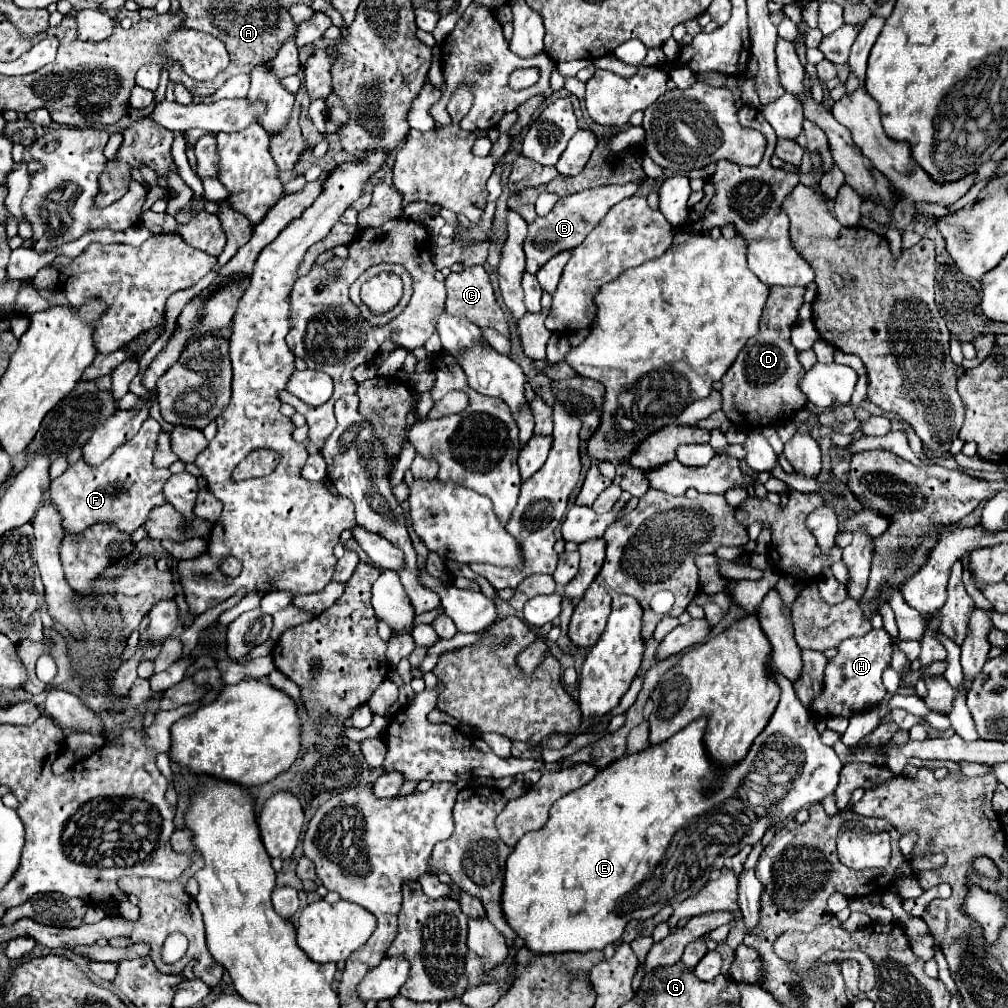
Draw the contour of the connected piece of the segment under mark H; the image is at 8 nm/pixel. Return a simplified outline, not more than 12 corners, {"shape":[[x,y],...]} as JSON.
{"shape":[[884,629],[844,639],[810,705],[818,717],[852,717],[886,697]]}

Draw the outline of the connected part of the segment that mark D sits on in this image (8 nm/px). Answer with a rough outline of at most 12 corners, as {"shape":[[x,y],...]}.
{"shape":[[770,287],[760,333],[722,377],[744,429],[806,405],[790,341],[802,287]]}

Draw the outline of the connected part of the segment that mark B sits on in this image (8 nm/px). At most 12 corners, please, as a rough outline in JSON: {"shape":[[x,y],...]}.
{"shape":[[638,183],[560,199],[524,241],[526,271],[576,249]]}

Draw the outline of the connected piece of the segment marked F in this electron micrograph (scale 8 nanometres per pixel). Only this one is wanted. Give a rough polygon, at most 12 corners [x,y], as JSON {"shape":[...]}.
{"shape":[[160,425],[92,469],[50,483],[64,533],[100,521],[132,533],[166,503],[172,473],[152,465]]}

